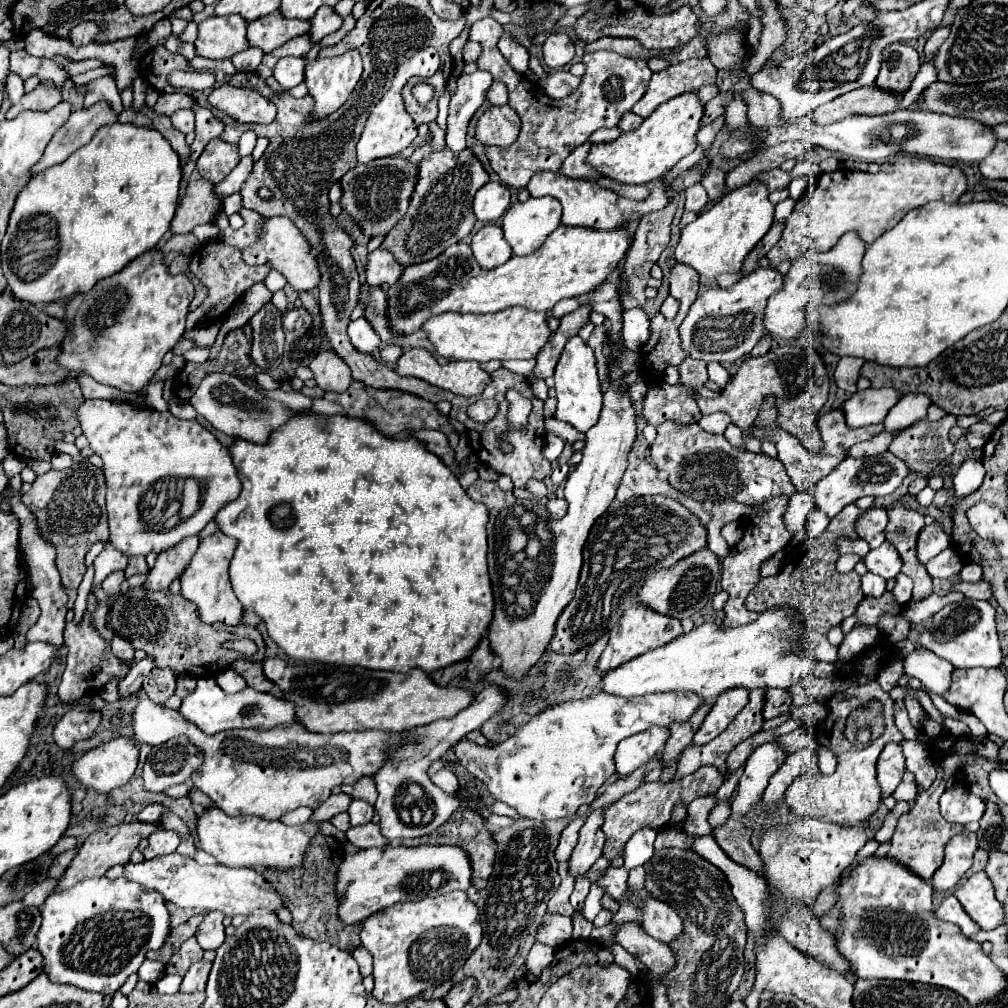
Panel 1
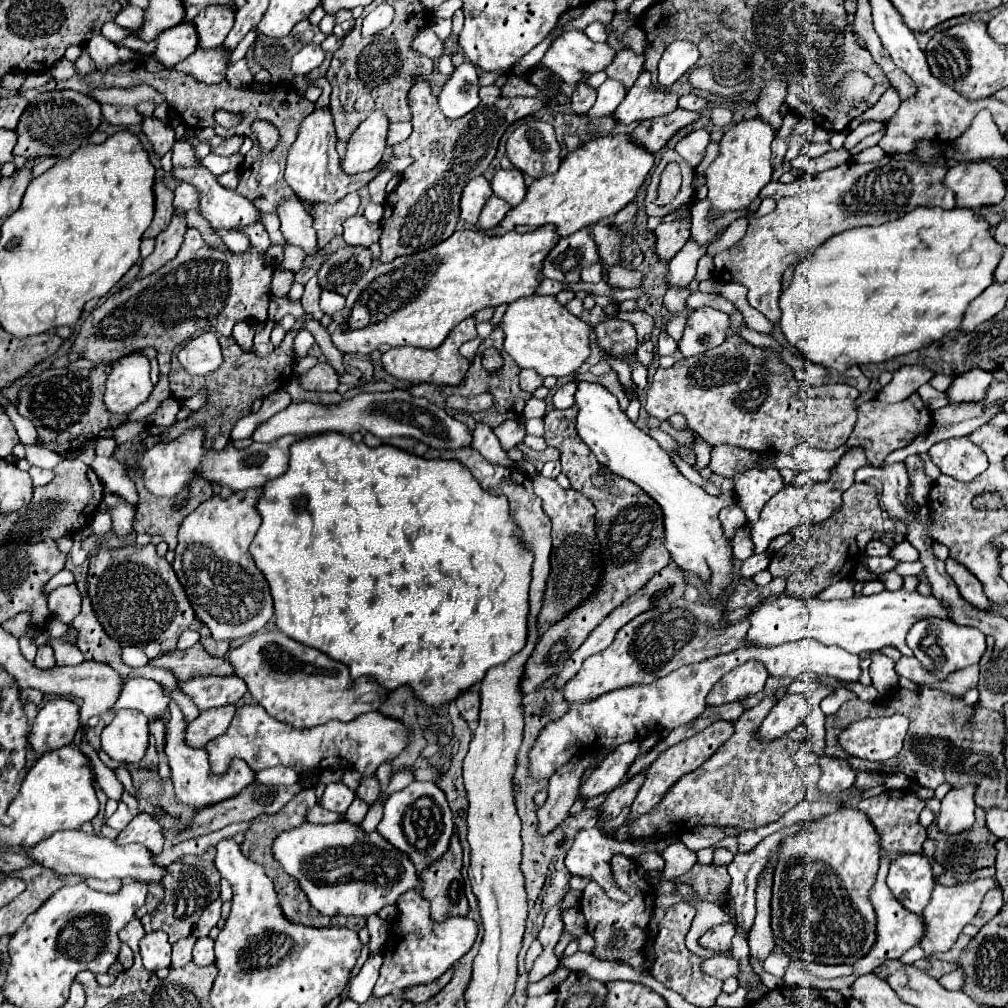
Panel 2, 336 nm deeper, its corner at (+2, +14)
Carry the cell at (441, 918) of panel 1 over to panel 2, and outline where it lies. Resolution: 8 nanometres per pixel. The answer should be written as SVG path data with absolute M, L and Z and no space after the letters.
M420 890L402 894L402 898L398 898L398 924L392 924L392 934L384 946L384 964L374 986L374 996L386 996L416 984L434 982L472 948L476 934L476 922L470 918L458 916L442 924L430 922L430 904L422 898Z

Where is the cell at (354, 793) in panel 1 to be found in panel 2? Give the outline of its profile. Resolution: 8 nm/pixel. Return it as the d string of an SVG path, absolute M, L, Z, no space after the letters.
M366 776L366 778L362 778L360 788L358 788L358 792L356 792L358 798L362 798L362 800L368 802L368 804L374 804L374 802L380 798L380 794L382 794L382 790L380 790L380 782L378 782L376 776Z

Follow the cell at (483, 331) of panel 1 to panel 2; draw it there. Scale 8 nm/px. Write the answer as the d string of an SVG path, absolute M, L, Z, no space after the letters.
M526 296L512 302L502 318L502 330L506 334L504 350L514 358L520 368L532 368L542 378L546 376L570 376L590 356L590 326L572 316L554 296Z

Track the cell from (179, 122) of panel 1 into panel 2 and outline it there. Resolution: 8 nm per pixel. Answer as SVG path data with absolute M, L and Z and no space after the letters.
M146 118L142 122L142 132L146 134L148 142L152 144L158 158L162 158L166 152L170 152L174 144L174 130L172 126L166 126L158 118Z

